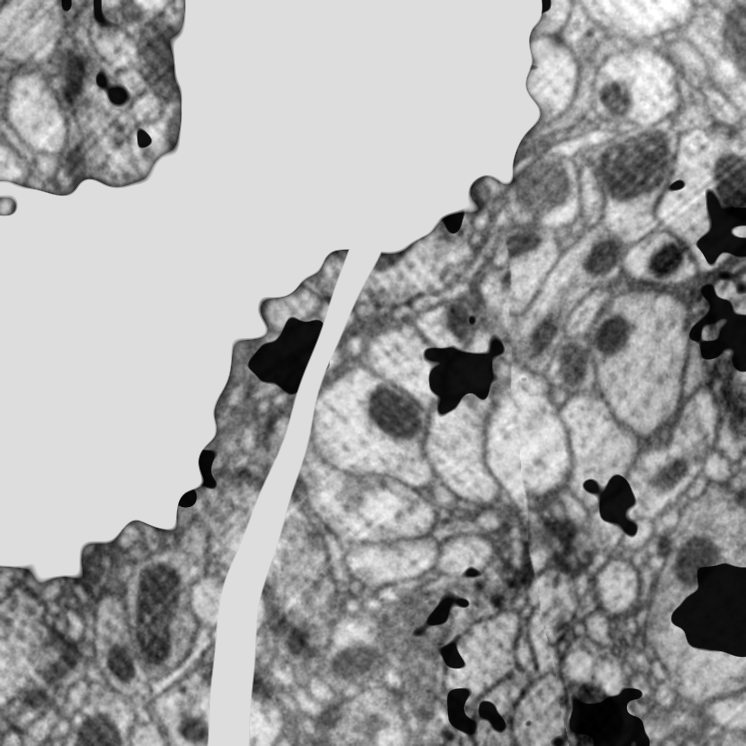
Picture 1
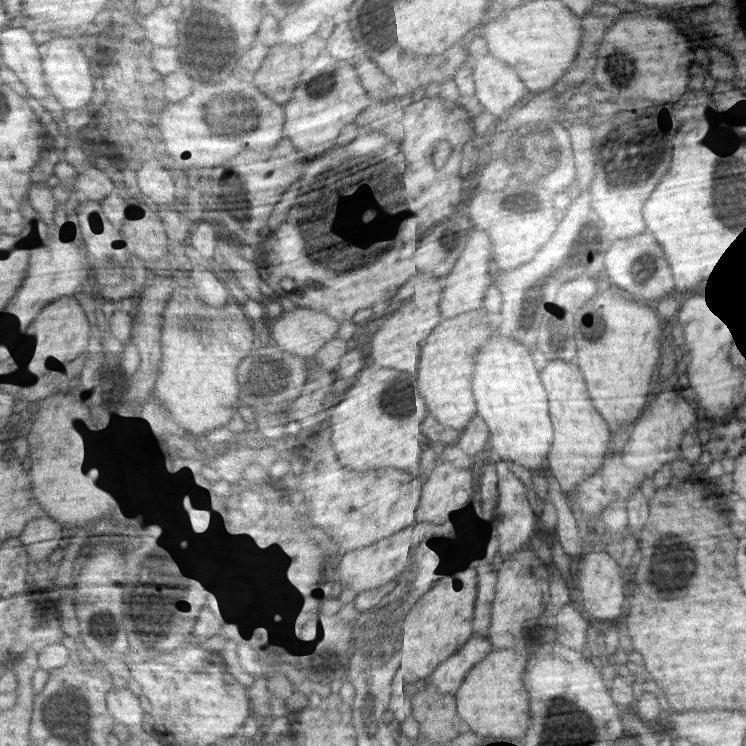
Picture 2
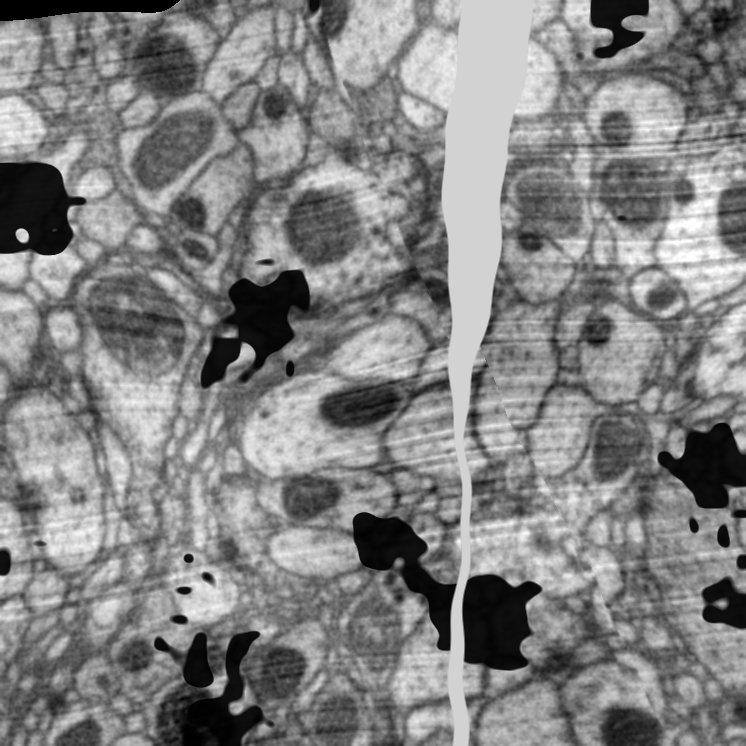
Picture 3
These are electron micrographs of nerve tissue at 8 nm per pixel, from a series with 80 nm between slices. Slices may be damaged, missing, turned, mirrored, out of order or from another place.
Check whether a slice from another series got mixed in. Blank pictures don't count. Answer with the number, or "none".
none

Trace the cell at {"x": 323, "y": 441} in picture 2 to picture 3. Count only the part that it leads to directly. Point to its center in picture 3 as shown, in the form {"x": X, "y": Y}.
{"x": 338, "y": 498}

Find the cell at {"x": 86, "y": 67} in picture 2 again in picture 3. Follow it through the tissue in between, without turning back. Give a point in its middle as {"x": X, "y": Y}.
{"x": 20, "y": 130}

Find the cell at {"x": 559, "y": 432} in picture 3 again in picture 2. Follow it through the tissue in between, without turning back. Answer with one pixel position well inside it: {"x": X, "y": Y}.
{"x": 579, "y": 431}

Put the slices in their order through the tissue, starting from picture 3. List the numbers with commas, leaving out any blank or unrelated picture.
3, 1, 2

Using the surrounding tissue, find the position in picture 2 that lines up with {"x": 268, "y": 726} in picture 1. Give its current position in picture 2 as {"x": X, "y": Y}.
{"x": 231, "y": 707}

